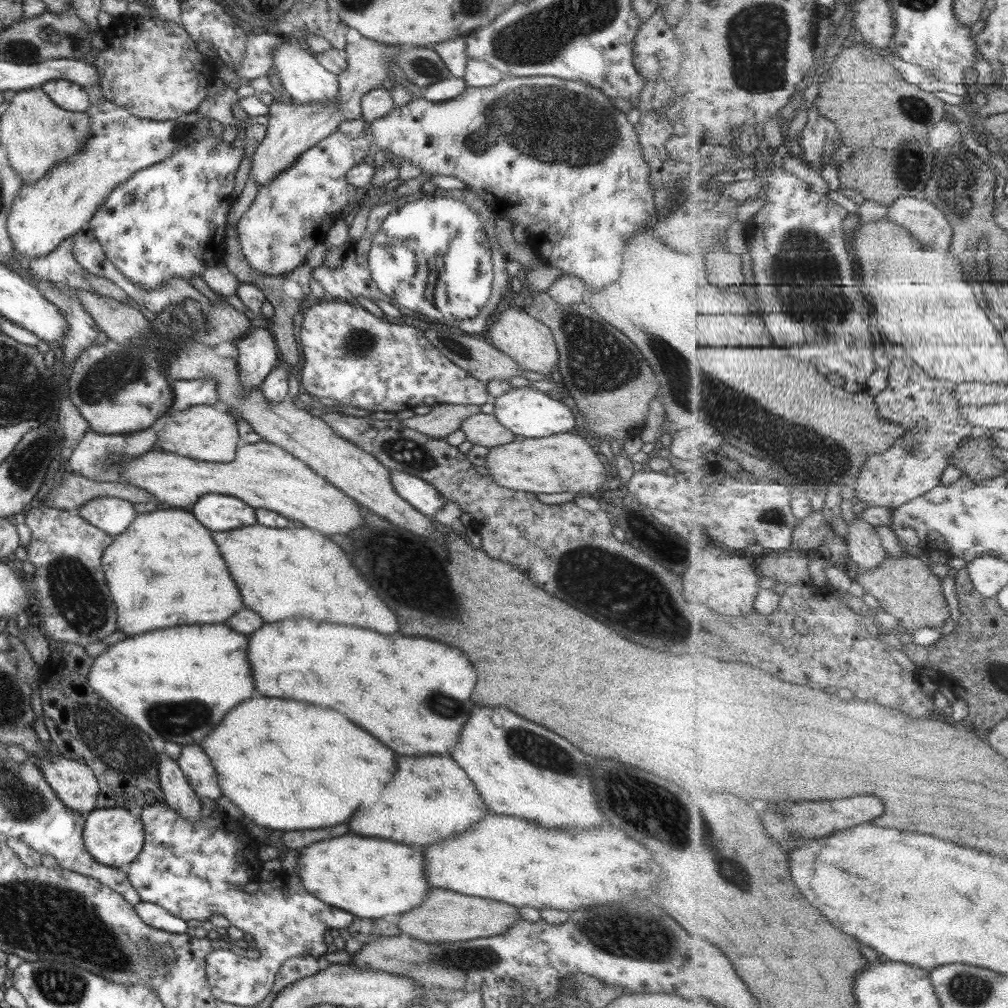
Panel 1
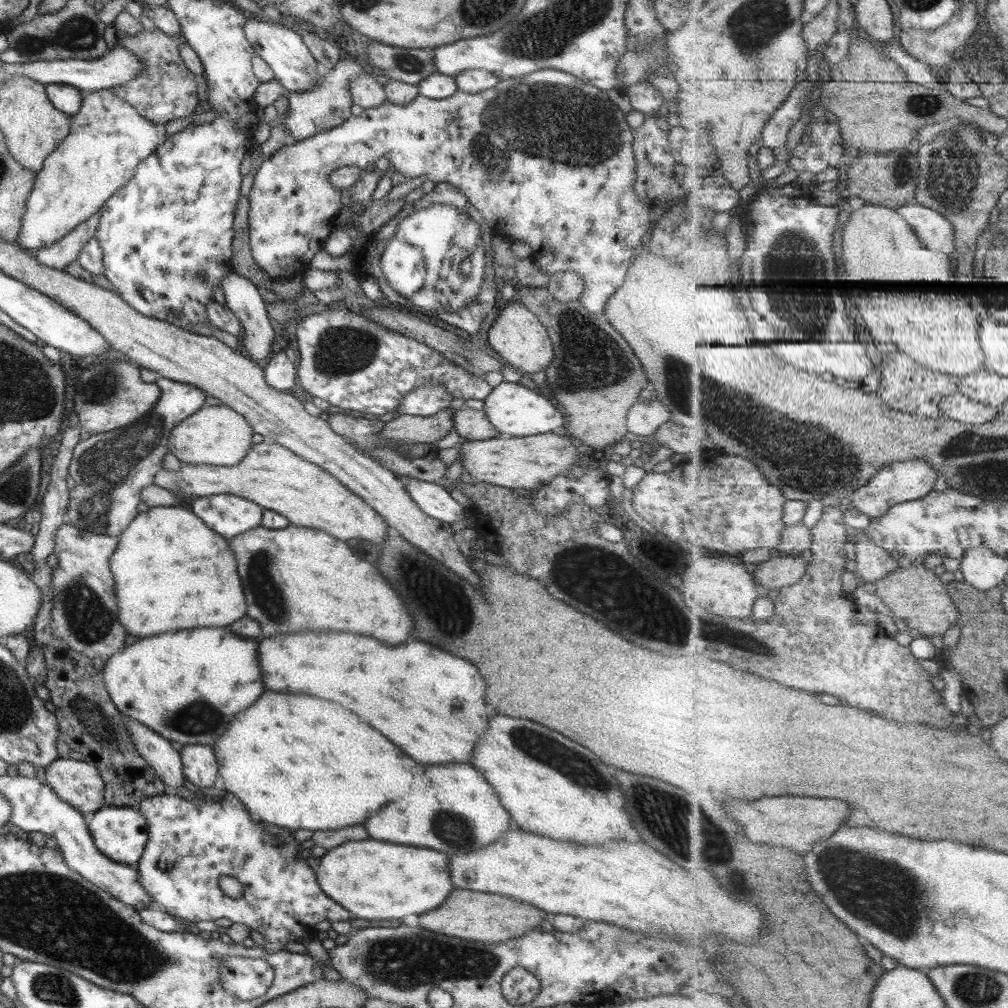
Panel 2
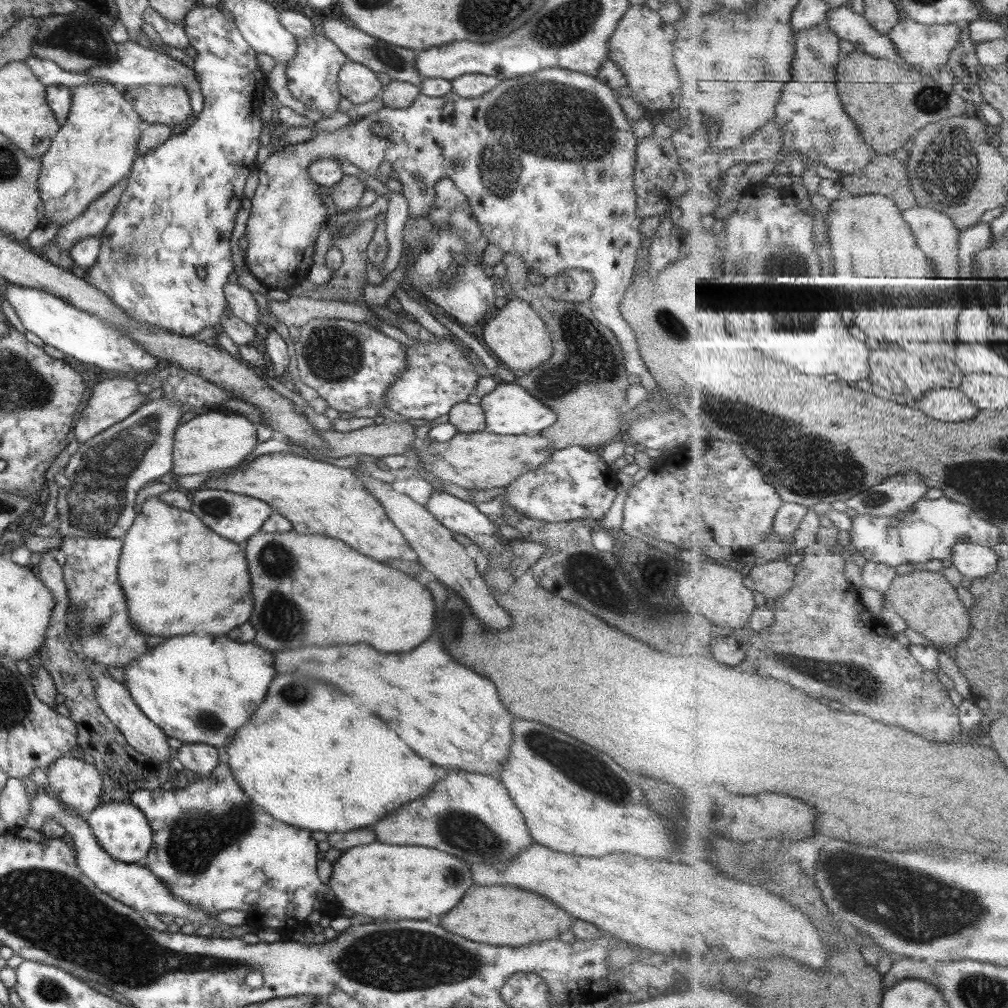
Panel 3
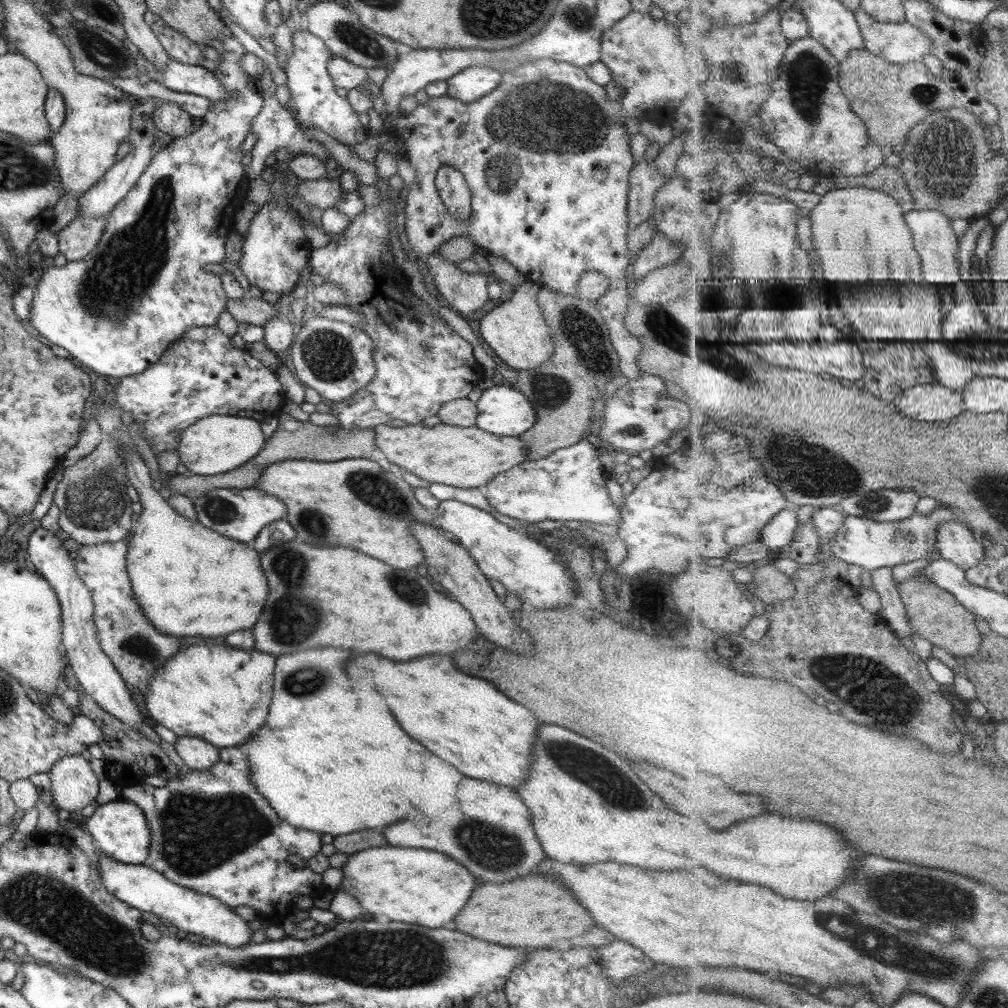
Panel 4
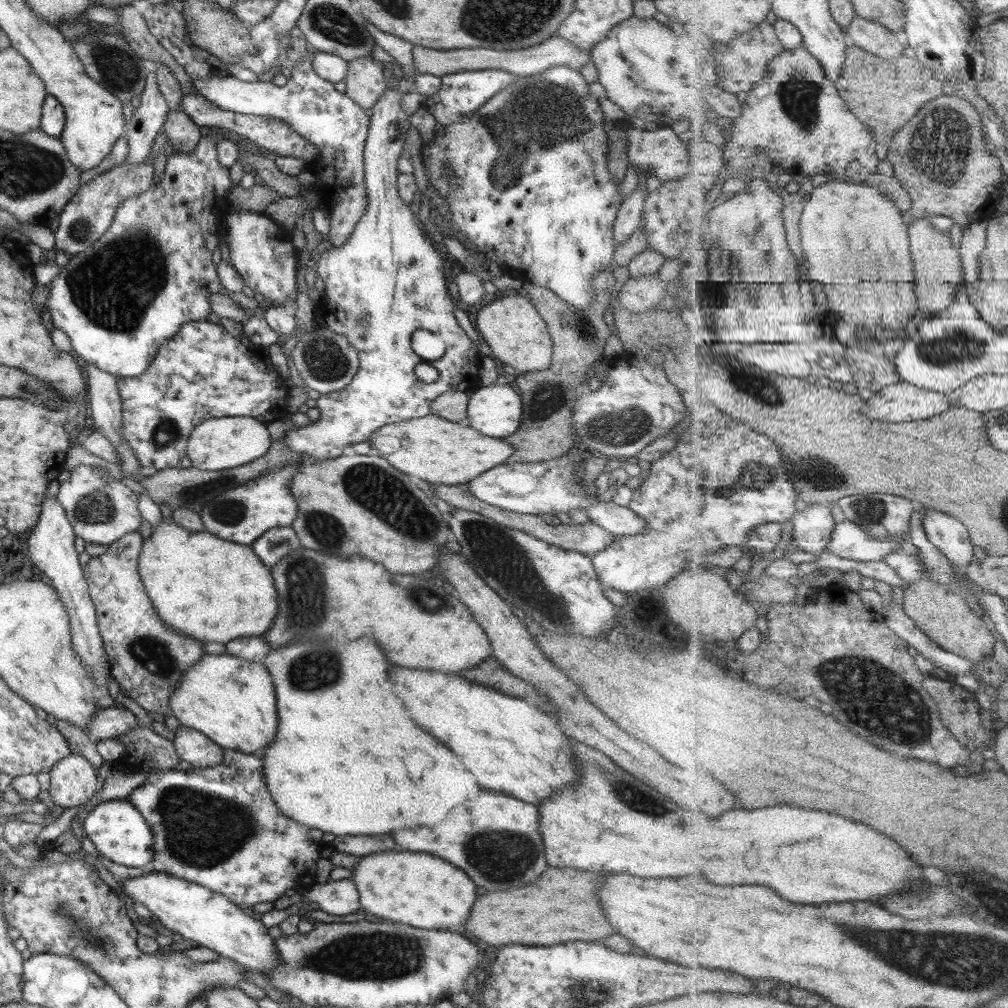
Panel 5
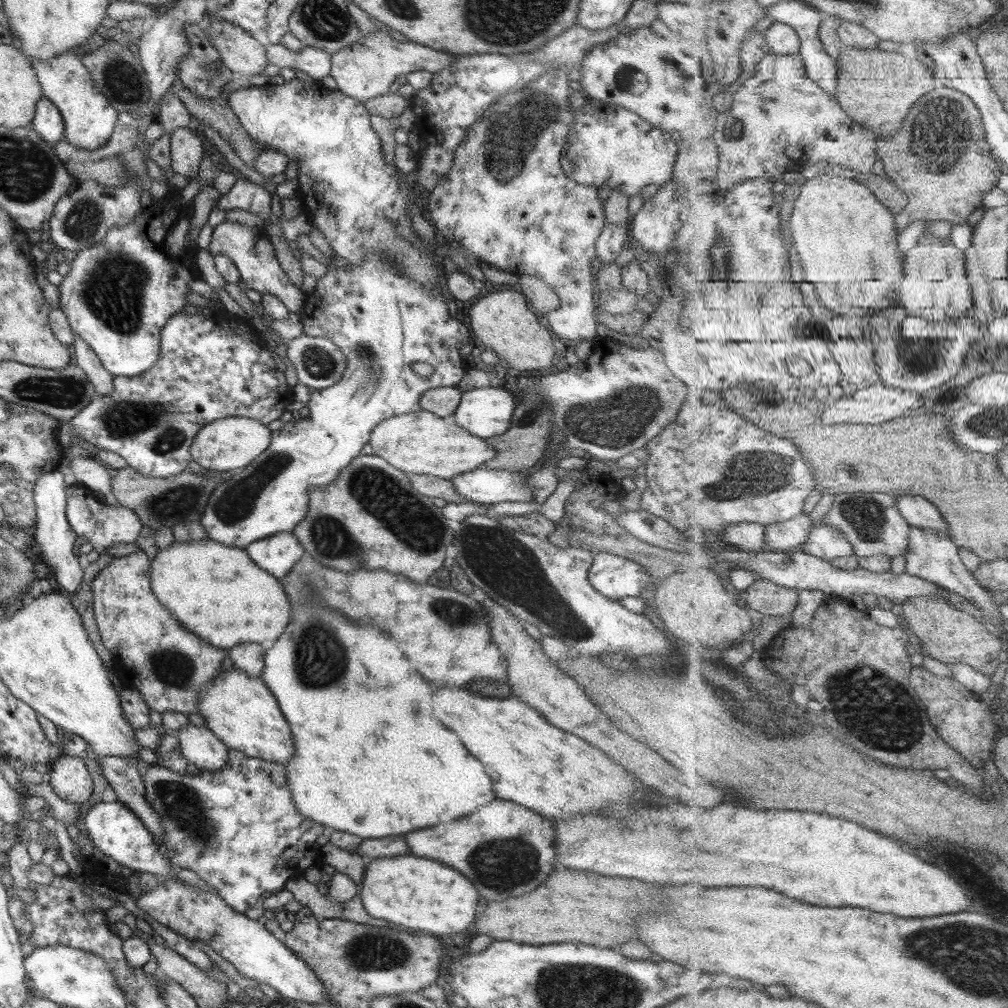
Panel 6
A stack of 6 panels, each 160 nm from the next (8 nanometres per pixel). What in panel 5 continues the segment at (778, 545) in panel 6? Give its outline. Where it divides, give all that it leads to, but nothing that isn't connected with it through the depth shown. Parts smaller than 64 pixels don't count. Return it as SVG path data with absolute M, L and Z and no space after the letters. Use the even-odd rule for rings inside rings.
M811 504L792 519L792 540L800 551L818 556L828 549L835 518L829 504Z

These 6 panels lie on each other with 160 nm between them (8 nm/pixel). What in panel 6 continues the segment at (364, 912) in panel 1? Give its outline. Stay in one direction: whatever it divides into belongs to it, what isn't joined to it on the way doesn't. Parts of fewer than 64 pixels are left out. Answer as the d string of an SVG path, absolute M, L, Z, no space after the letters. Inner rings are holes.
M397 856L366 860L364 877L357 888L365 912L375 920L387 920L397 926L413 928L427 934L457 934L473 922L477 892L459 872L423 858Z

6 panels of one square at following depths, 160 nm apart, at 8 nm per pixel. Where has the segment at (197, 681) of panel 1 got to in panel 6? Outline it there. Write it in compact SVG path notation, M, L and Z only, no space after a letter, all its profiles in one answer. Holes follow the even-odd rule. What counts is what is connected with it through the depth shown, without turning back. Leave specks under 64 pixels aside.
M234 667L231 671L220 672L202 688L198 696L197 713L203 716L206 727L228 749L283 766L294 755L294 740L289 725L270 689L258 677L247 676Z

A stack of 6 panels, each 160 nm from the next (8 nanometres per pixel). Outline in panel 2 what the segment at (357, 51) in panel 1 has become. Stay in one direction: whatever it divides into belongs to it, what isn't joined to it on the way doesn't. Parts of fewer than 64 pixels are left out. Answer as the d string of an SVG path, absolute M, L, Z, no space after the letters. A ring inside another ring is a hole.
M344 47L341 58L334 64L334 68L324 74L321 82L315 88L299 92L299 94L289 91L289 101L287 111L285 111L287 115L282 117L278 113L273 124L285 125L293 143L305 140L315 133L341 124L346 118L350 117L349 107L352 105L352 100L349 94L349 80L353 80L361 74L365 74L365 72L359 64L353 61L350 55L346 54Z

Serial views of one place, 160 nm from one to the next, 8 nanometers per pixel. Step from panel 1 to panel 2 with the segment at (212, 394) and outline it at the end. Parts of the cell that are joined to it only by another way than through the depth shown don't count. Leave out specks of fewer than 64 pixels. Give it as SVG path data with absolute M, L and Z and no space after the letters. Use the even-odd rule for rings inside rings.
M159 376L154 383L159 387L160 395L147 414L124 427L83 435L73 447L68 475L75 486L69 489L67 496L67 525L73 525L81 531L117 538L137 516L136 506L140 501L141 489L153 485L154 476L162 469L163 456L168 452L166 439L169 432L197 412L207 395L193 385Z

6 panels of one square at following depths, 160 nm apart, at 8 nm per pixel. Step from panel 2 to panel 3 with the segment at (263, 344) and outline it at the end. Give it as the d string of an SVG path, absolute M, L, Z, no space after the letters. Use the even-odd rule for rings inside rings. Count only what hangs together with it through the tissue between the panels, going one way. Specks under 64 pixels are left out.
M226 282L223 286L223 295L226 308L237 318L243 319L247 324L255 326L258 322L259 308L251 292L242 288L237 282Z

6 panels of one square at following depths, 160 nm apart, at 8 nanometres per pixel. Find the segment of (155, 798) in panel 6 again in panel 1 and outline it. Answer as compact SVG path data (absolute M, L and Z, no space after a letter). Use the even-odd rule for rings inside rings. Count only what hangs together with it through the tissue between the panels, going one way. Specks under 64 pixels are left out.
M164 802L143 808L139 817L144 830L143 846L135 860L126 866L124 871L140 900L156 904L184 921L189 919L206 921L213 914L221 914L231 926L250 934L257 944L259 957L255 959L235 955L229 949L223 948L212 950L207 954L205 984L215 1000L239 1007L257 1005L271 991L275 974L285 959L311 955L320 963L321 955L327 947L323 941L323 934L330 928L346 928L354 919L352 914L331 908L323 904L321 900L309 896L295 874L287 878L288 882L285 885L279 877L274 877L272 881L261 881L259 871L262 862L256 855L258 843L251 840L248 834L243 834L241 826L233 820L217 820L217 816L205 815L196 821L189 822ZM249 882L258 884L258 889L253 894L240 889L240 886Z

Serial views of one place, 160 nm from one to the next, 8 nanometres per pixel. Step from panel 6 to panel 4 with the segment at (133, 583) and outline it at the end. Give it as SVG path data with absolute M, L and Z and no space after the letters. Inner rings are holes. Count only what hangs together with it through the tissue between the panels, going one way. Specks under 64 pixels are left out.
M131 531L117 542L79 546L79 550L75 551L77 557L73 560L73 566L82 583L89 589L94 604L93 626L101 650L123 679L130 696L138 692L144 701L150 677L169 660L173 652L177 652L177 648L181 648L181 642L177 638L171 640L171 636L163 636L159 632L155 634L155 628L141 614L125 568L130 536Z

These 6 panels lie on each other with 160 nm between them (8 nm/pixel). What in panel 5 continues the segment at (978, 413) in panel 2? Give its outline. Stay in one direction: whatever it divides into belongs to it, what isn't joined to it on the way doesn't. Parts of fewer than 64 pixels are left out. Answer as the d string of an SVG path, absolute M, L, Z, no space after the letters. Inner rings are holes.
M901 381L886 386L868 401L867 416L885 422L911 422L940 415L951 408L949 394Z

